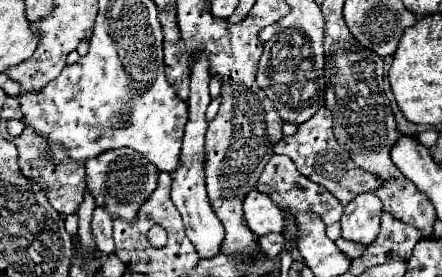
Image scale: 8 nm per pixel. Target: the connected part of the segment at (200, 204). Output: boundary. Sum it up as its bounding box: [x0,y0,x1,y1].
[171,57,225,259]

